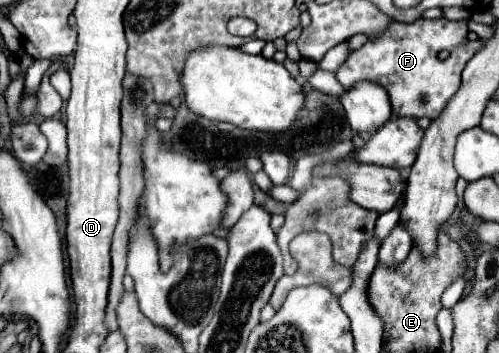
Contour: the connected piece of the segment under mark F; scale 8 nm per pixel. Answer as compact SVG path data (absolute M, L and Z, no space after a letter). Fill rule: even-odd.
M444 17L420 19L414 23L392 21L376 41L368 41L350 53L346 63L338 69L336 79L344 89L350 89L356 81L376 81L388 91L394 115L436 119L446 109L450 97L458 91L460 73L468 63L468 57L472 57L482 45L480 39L470 41L466 35L466 21L448 21ZM442 49L450 51L446 61L438 59L438 51Z

